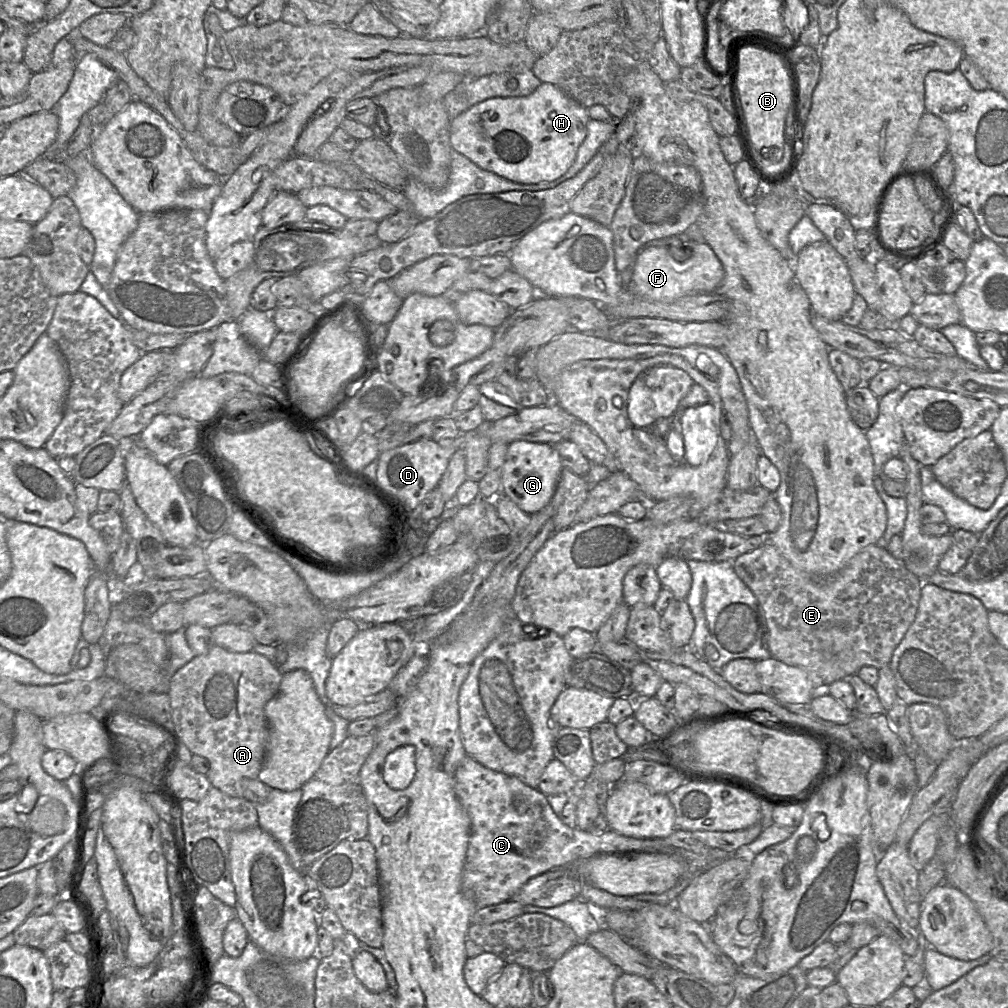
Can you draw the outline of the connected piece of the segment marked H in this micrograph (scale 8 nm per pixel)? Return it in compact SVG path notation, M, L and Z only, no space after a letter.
M550 83L524 97L490 98L450 122L450 144L479 168L520 184L550 182L572 165L587 135L588 110Z

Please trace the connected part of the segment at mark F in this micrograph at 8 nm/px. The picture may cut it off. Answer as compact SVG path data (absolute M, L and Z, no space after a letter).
M680 239L684 243L680 249L693 253L692 257L683 263L675 261L666 247L645 245L641 249L632 265L632 292L650 300L669 302L691 294L715 291L722 282L725 272L714 251L705 242Z

